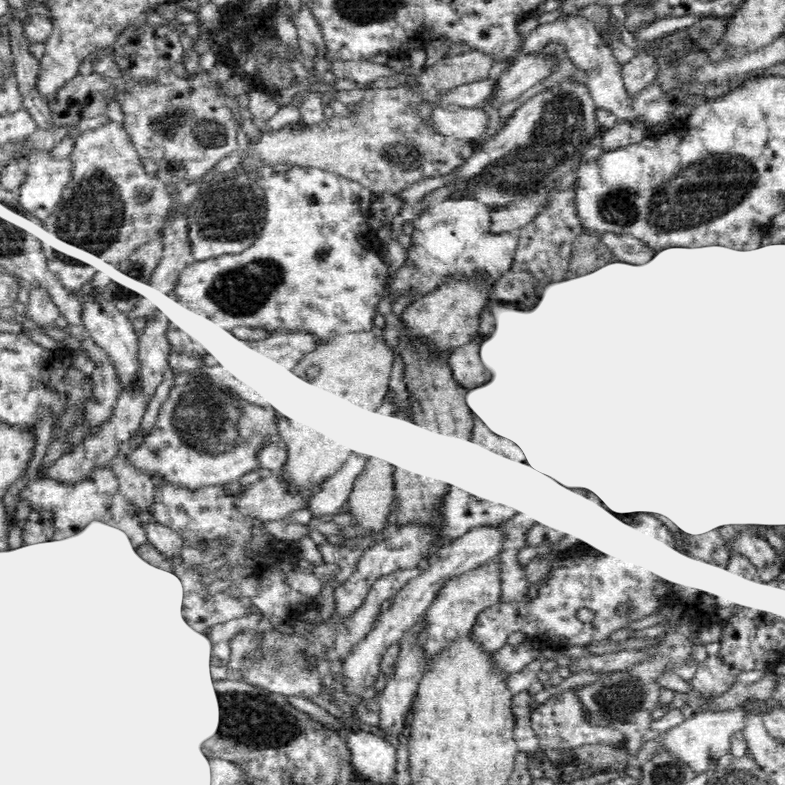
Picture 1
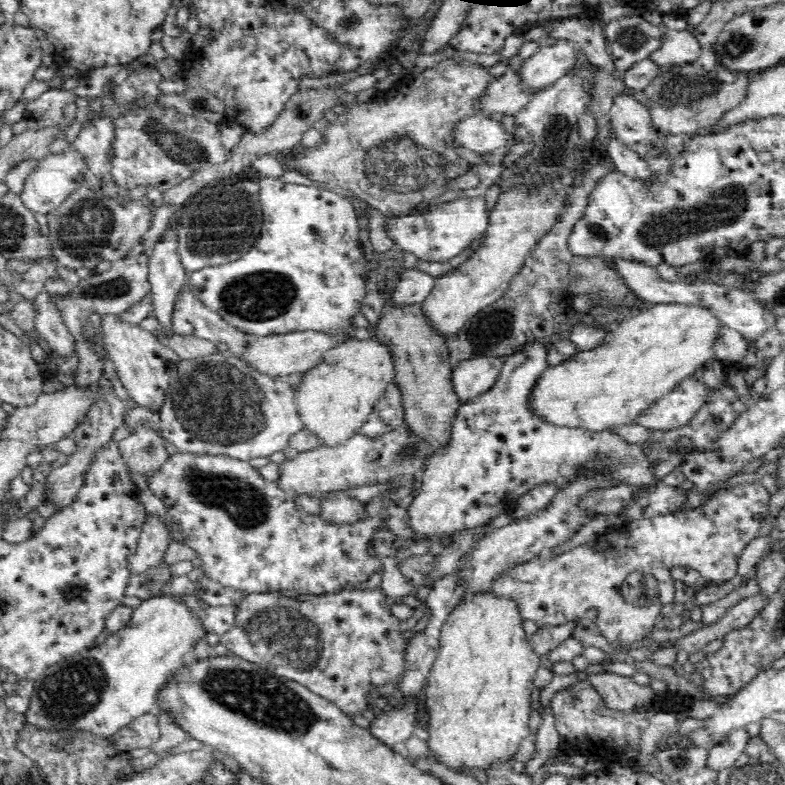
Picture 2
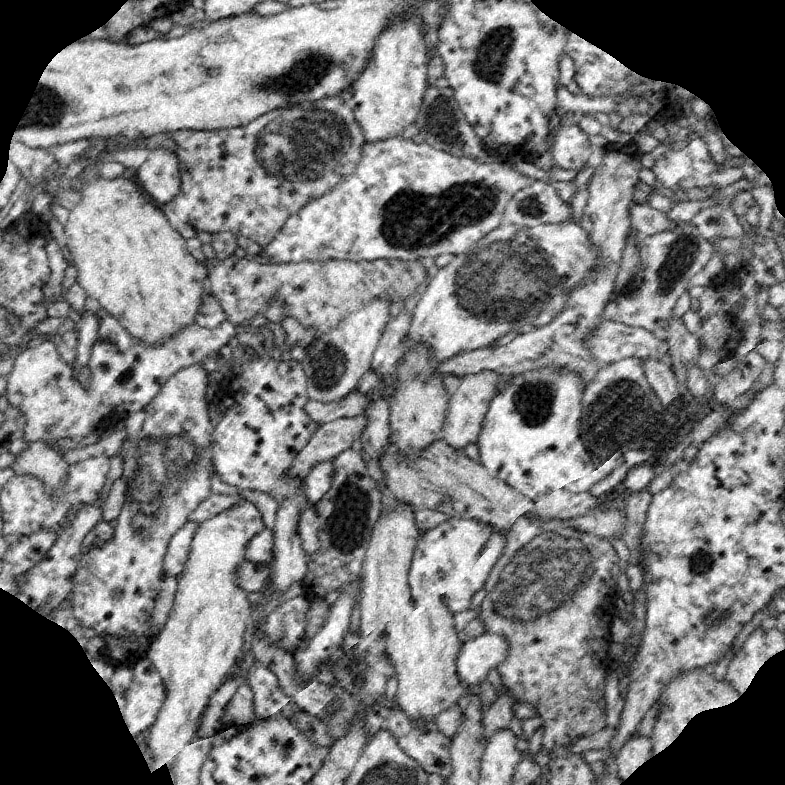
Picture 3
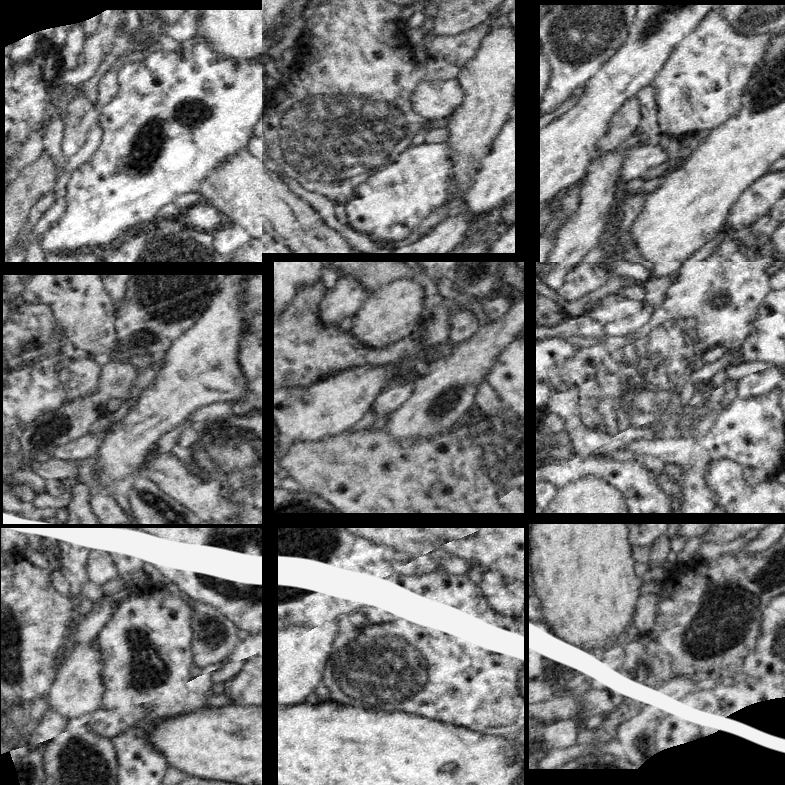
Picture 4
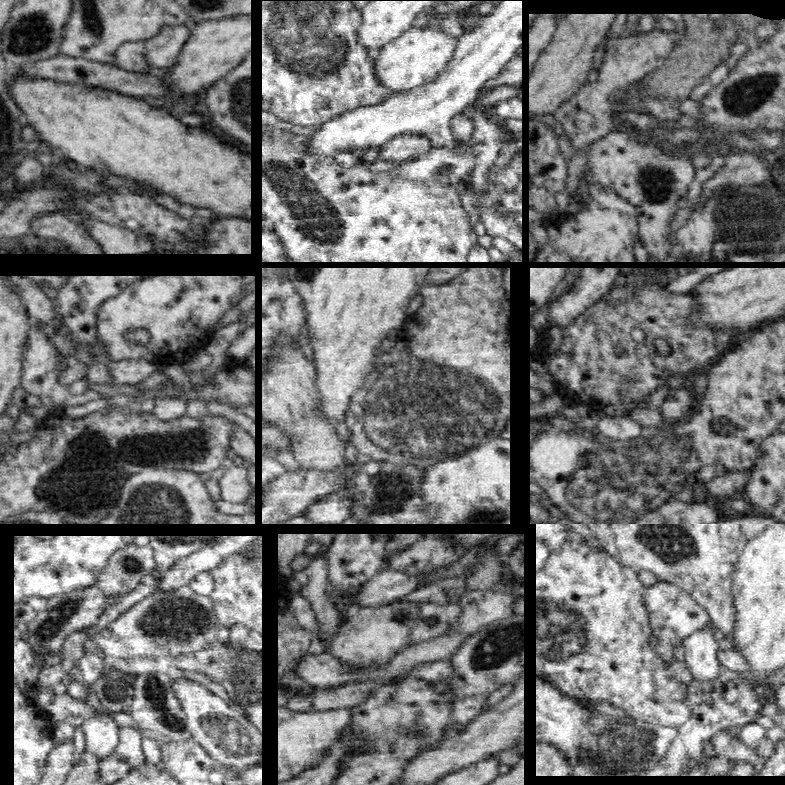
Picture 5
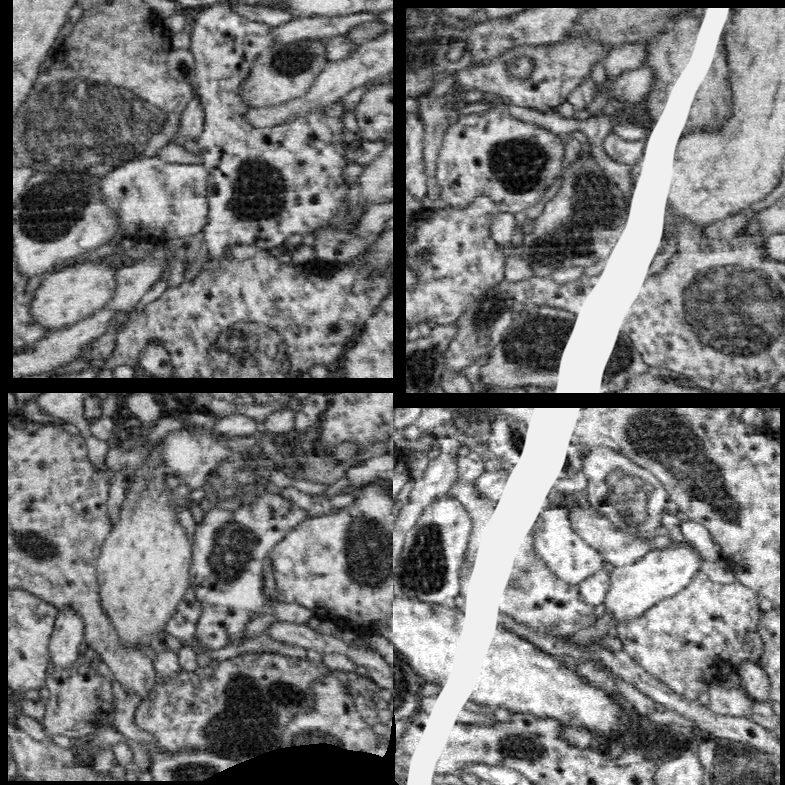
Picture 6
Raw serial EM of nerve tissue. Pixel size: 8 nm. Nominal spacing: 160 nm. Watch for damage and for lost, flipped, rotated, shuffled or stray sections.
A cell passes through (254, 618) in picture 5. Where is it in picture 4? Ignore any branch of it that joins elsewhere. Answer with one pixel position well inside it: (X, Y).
(292, 348)

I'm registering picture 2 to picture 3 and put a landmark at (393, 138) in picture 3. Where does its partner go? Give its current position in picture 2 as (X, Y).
(211, 583)

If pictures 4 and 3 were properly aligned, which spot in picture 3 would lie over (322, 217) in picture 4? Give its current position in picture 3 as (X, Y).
(495, 526)

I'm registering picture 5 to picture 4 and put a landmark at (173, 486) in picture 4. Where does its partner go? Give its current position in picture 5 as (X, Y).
(176, 686)

